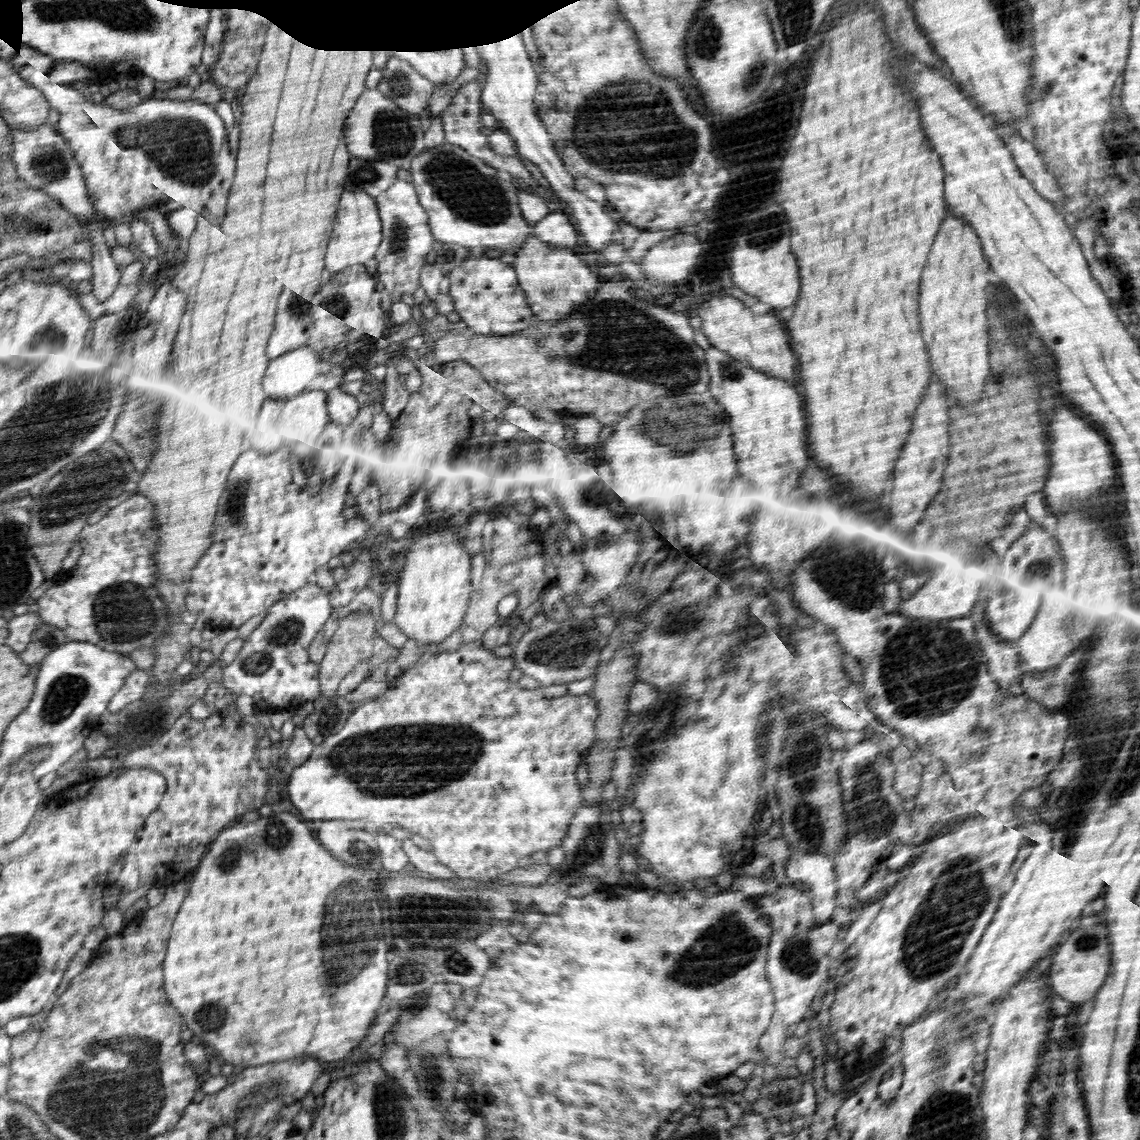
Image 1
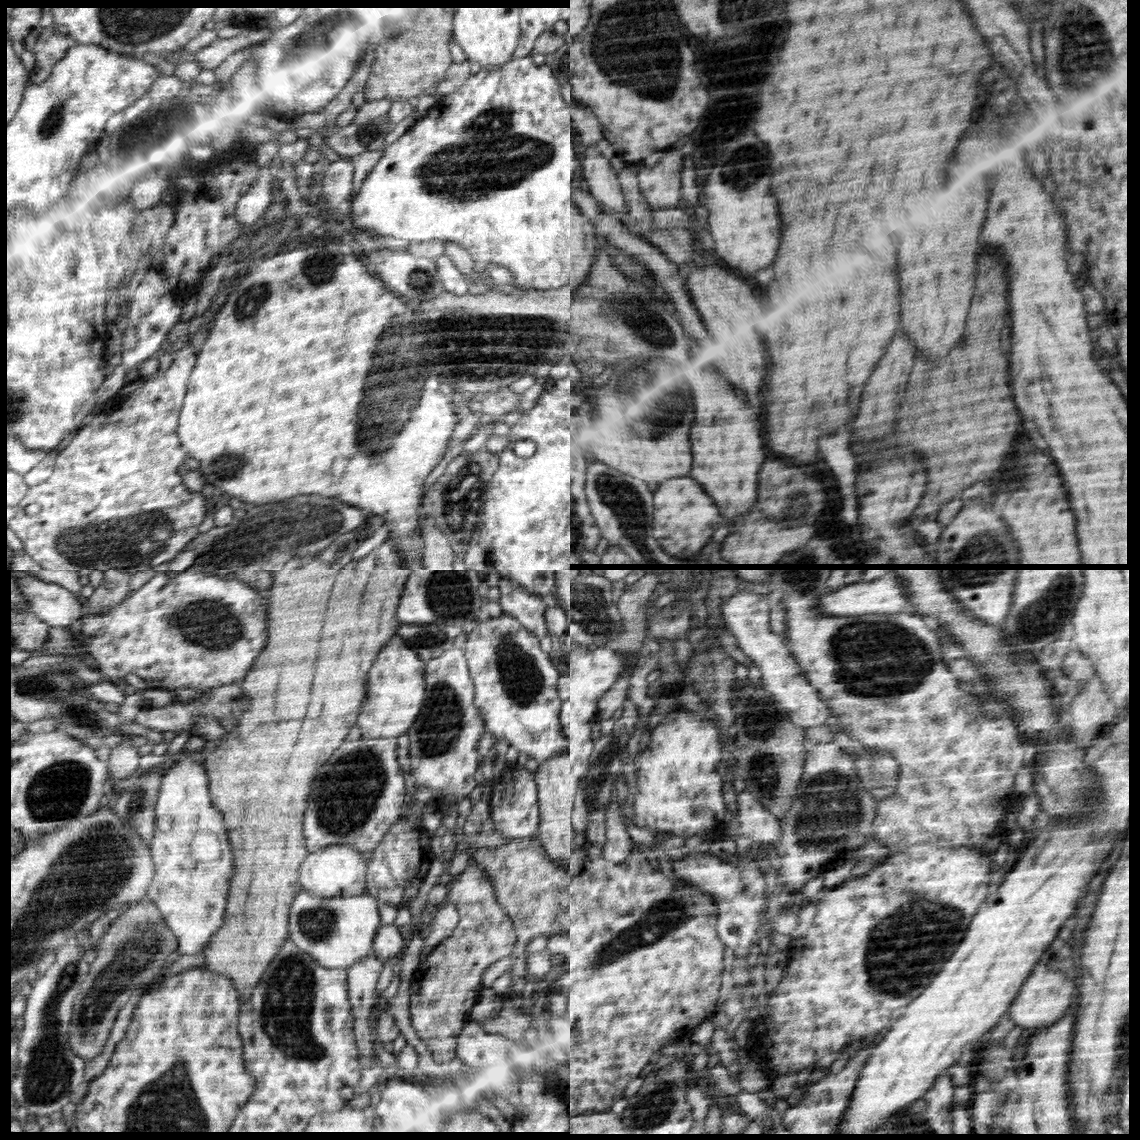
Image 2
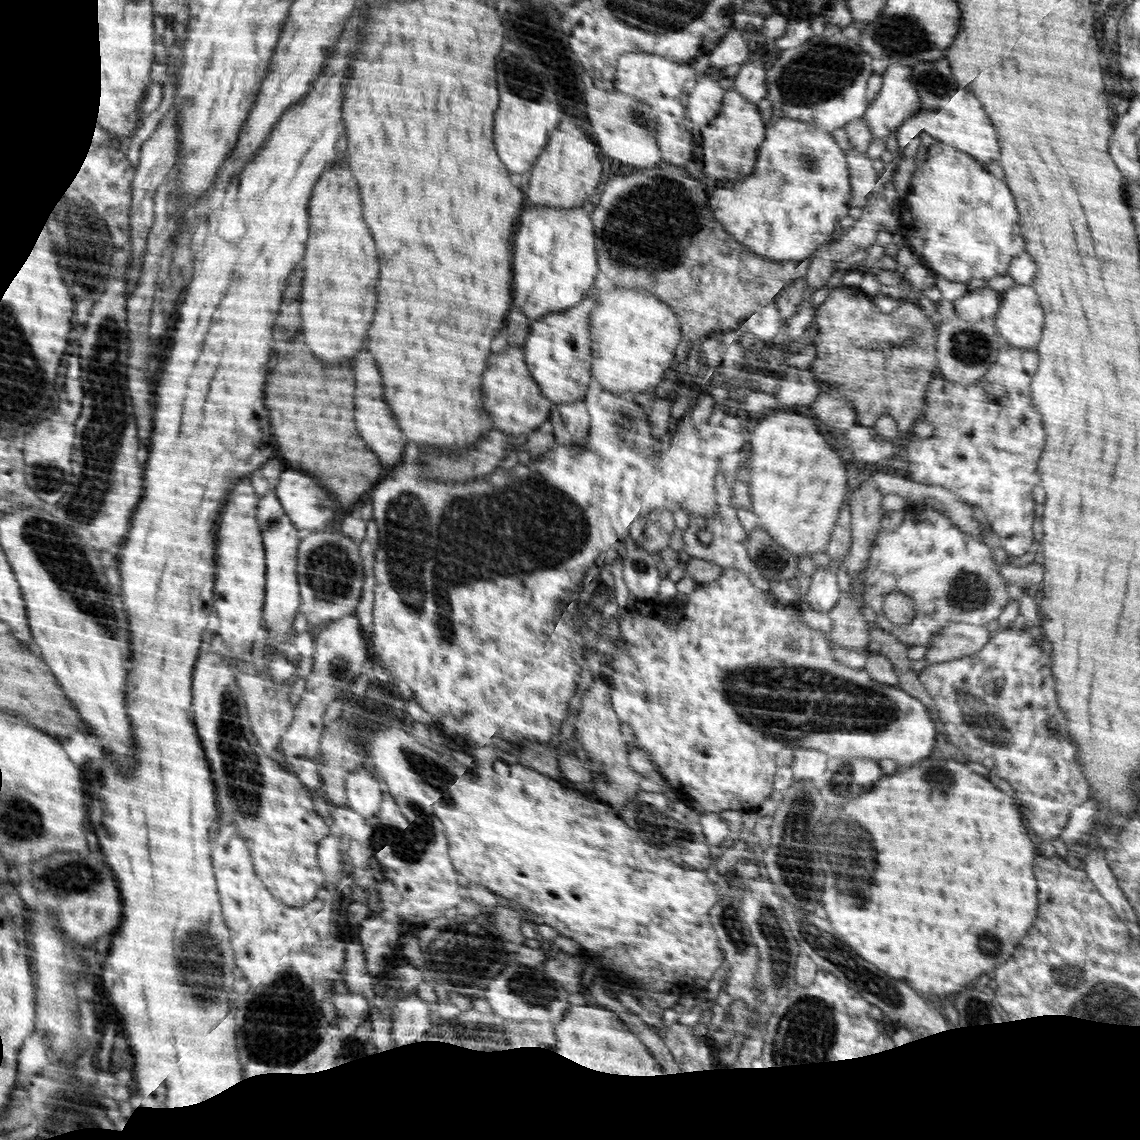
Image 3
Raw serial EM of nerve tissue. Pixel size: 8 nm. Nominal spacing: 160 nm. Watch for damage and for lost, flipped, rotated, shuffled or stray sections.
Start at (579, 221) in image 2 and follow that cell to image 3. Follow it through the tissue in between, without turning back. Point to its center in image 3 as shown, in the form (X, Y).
(730, 147)

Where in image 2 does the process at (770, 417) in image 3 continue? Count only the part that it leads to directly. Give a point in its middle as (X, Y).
(486, 25)

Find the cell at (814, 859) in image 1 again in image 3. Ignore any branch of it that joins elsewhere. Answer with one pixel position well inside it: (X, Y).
(364, 795)

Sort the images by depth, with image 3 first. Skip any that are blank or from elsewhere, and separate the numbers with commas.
3, 1, 2

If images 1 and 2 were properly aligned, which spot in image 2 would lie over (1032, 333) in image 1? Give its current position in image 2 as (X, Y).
(1005, 328)

